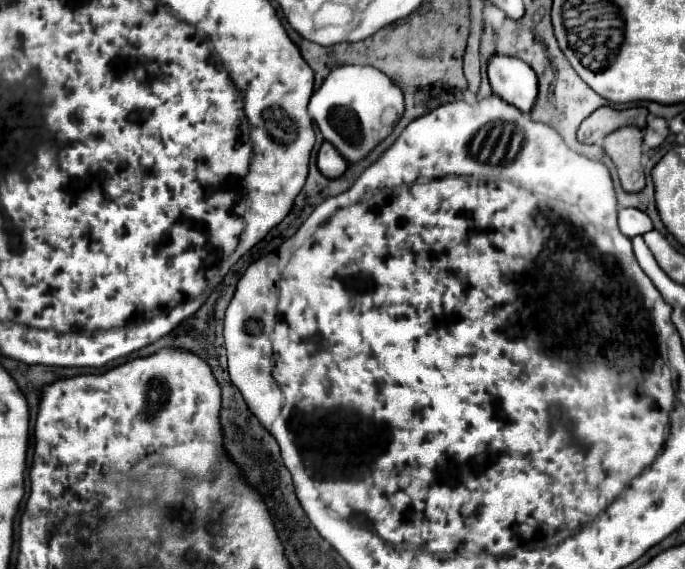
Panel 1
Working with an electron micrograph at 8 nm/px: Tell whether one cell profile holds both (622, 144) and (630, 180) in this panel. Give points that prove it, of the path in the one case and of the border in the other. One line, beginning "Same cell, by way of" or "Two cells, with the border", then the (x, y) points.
Same cell, by way of (623, 163)

